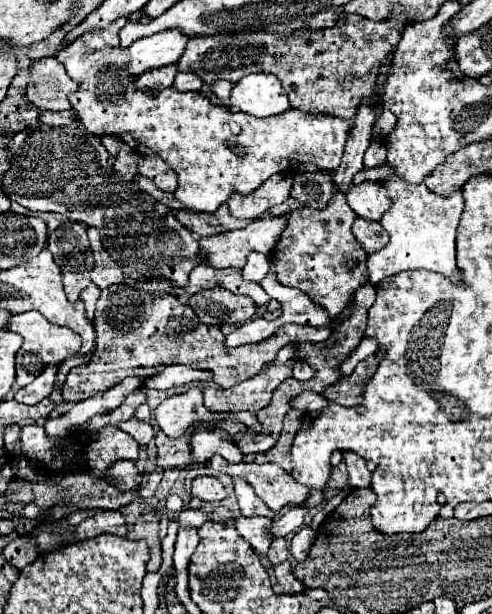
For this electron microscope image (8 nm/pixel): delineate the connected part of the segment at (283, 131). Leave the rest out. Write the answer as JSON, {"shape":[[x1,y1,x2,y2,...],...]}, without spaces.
{"shape":[[121,17,113,21,109,27,101,31,87,31,85,35,81,35,81,39,75,39,75,43,69,43,63,49,59,49,57,59,65,65,67,75,79,83,79,91,75,95,69,95,69,101,73,103,73,111,81,119,89,135,97,135,97,137,119,135,121,141,135,147,139,155,161,157,177,173,179,183,173,195,185,205,185,209,213,213,221,203,229,199,233,191,245,195,257,189,271,175,285,173,291,161,315,163,319,169,329,169,329,171,335,171,339,167,343,145,349,135,347,131,351,123,345,119,337,119,335,115,305,115,305,137,303,139,299,137,297,141,297,133,293,133,295,123,289,121,289,117,293,119,291,111,285,111,283,115,269,117,269,119,257,119,245,113,233,113,227,107,213,105,207,97,193,91,181,93,175,89,165,89,159,95,137,91,133,87,133,77,121,69,121,63,125,63,127,59,127,51,117,51,119,29,125,23,127,19]]}

